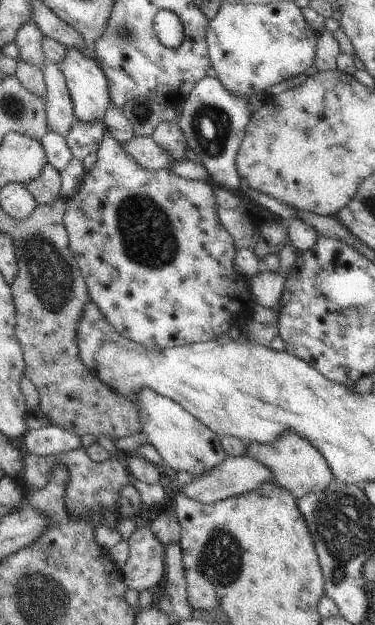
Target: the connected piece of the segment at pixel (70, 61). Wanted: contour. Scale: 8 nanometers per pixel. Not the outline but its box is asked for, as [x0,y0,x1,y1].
[56,48,111,123]

